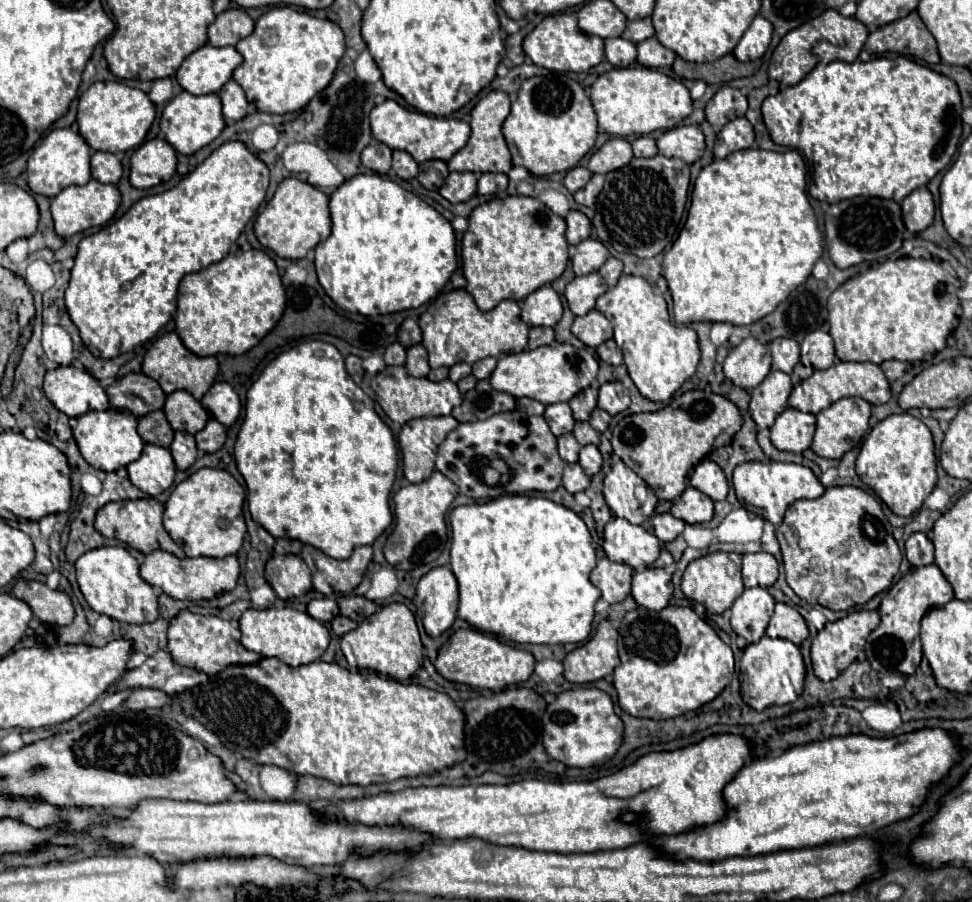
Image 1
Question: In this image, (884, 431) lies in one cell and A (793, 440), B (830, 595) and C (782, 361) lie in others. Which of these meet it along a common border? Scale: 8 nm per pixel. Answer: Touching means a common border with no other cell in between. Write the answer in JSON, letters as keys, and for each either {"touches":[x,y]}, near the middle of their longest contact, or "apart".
{"A":"apart","B":{"touches":[876,496]},"C":"apart"}

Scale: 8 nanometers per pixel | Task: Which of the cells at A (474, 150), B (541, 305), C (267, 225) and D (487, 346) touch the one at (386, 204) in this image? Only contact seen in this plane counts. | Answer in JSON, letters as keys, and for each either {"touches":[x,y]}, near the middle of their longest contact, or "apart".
{"A":"apart","B":"apart","C":{"touches":[331,224]},"D":{"touches":[437,295]}}

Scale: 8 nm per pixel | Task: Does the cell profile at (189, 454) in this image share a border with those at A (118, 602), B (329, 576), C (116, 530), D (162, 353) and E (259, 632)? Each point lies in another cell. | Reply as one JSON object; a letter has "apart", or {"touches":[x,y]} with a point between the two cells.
{"A":"apart","B":"apart","C":"apart","D":"apart","E":"apart"}

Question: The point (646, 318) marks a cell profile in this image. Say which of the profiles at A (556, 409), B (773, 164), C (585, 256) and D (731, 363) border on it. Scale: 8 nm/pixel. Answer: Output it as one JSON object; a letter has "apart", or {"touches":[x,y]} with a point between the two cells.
{"A":"apart","B":{"touches":[677,323]},"C":"apart","D":"apart"}

